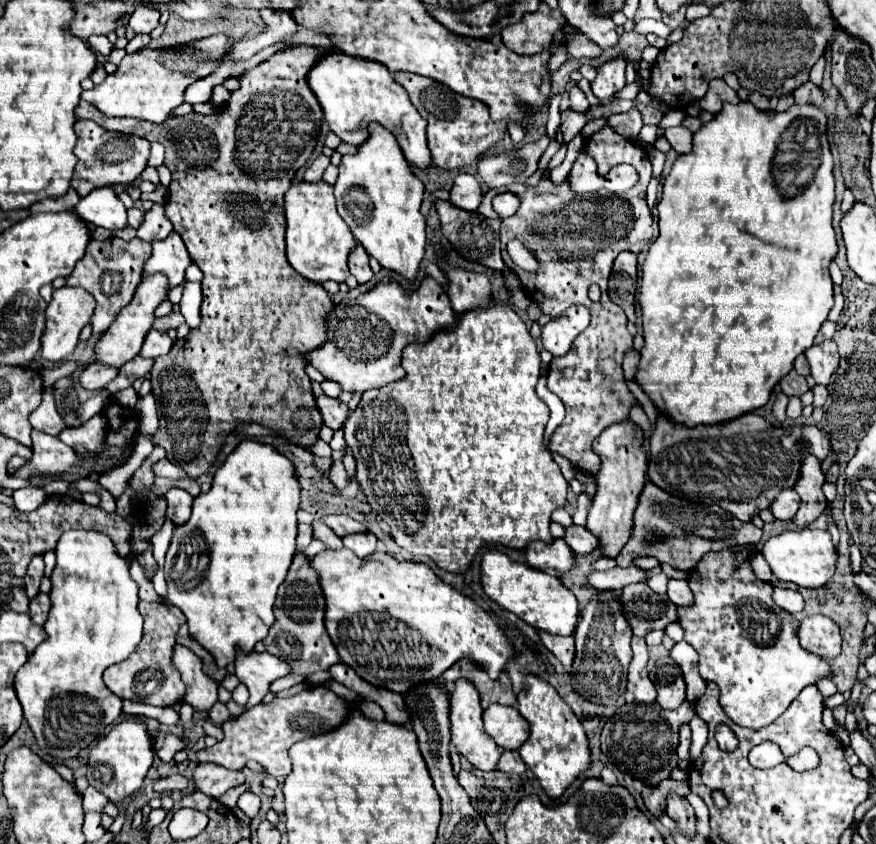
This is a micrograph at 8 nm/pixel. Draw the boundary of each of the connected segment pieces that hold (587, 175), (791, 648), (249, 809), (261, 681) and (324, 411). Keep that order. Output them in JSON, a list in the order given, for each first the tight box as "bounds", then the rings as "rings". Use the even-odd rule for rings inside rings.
[{"bounds":[567,153,603,193],"rings":[[[581,153],[577,157],[577,161],[573,163],[573,169],[567,175],[567,183],[577,193],[581,193],[581,191],[597,191],[597,189],[603,187],[603,181],[597,175],[595,161],[585,153]]]},{"bounds":[677,545,831,729],"rings":[[[747,545],[743,551],[733,551],[733,549],[721,549],[721,551],[711,551],[707,553],[689,573],[689,589],[693,593],[693,605],[689,607],[677,607],[677,621],[685,631],[685,641],[695,647],[699,653],[699,673],[705,681],[713,681],[721,689],[721,705],[725,713],[741,727],[749,729],[761,729],[771,725],[797,697],[797,693],[813,685],[819,677],[829,677],[831,667],[825,663],[821,657],[801,649],[799,639],[797,639],[797,627],[793,621],[789,621],[789,615],[783,613],[781,619],[777,615],[777,605],[771,599],[773,585],[767,581],[757,579],[757,575],[751,569],[751,557],[757,555],[757,549],[753,545]],[[775,609],[775,621],[777,621],[777,633],[769,637],[771,641],[757,641],[749,629],[757,625],[757,621],[765,621],[765,613],[773,613]]]},{"bounds":[237,791,261,819],"rings":[[[247,791],[247,793],[243,793],[241,797],[239,797],[239,803],[237,803],[237,807],[241,809],[241,811],[245,811],[251,819],[257,815],[257,811],[259,811],[259,807],[261,807],[261,801],[259,801],[259,797],[255,795],[255,793],[251,793],[251,791]]]},{"bounds":[235,649,289,710],"rings":[[[237,649],[235,675],[239,677],[241,683],[247,685],[247,689],[251,693],[245,706],[246,710],[253,709],[257,703],[261,703],[261,699],[269,691],[271,681],[285,677],[287,673],[289,673],[289,665],[267,651],[243,653],[241,649]]]},{"bounds":[313,383,349,429],"rings":[[[313,383],[313,395],[315,395],[315,403],[317,403],[317,407],[319,407],[319,413],[321,413],[321,417],[323,417],[323,423],[325,423],[327,427],[331,427],[331,429],[339,429],[339,427],[345,423],[345,419],[347,419],[349,407],[347,407],[345,403],[339,403],[337,399],[327,397],[327,395],[321,391],[319,383]]]}]

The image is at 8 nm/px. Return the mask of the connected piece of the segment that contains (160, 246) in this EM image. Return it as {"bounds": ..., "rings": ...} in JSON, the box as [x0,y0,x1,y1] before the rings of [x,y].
{"bounds":[143,231,193,289],"rings":[[[171,231],[165,239],[153,241],[153,255],[145,261],[143,279],[149,275],[155,275],[155,273],[163,273],[163,275],[167,275],[169,289],[171,289],[173,285],[179,285],[183,281],[185,269],[191,263],[193,261],[183,245],[183,239],[179,237],[179,233]]]}

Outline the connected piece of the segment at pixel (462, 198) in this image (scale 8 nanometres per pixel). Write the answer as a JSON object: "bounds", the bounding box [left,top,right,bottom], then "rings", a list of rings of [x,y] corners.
{"bounds":[449,173,483,211],"rings":[[[459,173],[453,181],[449,201],[453,201],[453,205],[465,211],[477,211],[477,207],[481,205],[481,199],[483,199],[483,193],[481,193],[479,181],[473,175]]]}

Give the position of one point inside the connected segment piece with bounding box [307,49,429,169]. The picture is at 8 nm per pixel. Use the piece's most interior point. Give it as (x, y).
(351, 91)

